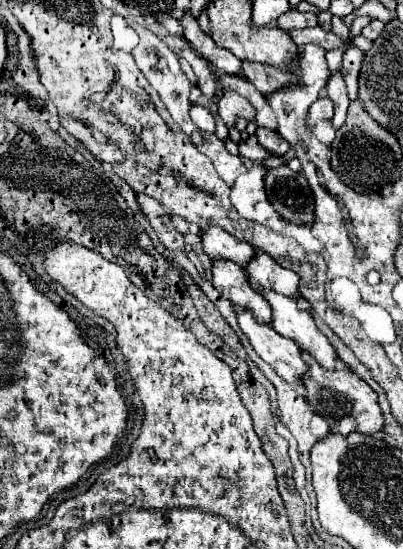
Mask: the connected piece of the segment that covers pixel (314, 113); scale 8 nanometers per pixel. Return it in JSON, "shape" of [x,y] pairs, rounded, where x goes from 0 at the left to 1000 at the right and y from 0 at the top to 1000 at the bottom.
{"shape":[[[794,179],[794,182],[784,182],[784,186],[769,193],[769,200],[764,200],[759,233],[774,237],[789,219],[819,219],[824,211],[829,211],[829,200],[824,200],[819,179]]]}

